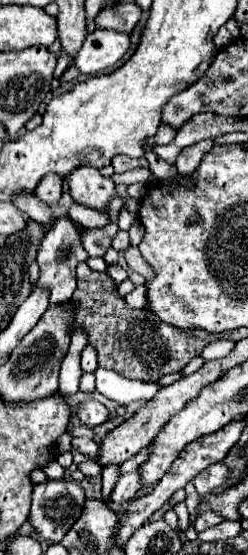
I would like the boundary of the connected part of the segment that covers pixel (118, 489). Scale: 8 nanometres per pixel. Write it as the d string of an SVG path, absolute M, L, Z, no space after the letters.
M134 470L134 472L128 472L128 474L122 474L120 480L116 482L112 494L110 494L110 502L114 506L122 506L126 502L130 502L140 490L142 490L142 482L140 482L140 472Z

